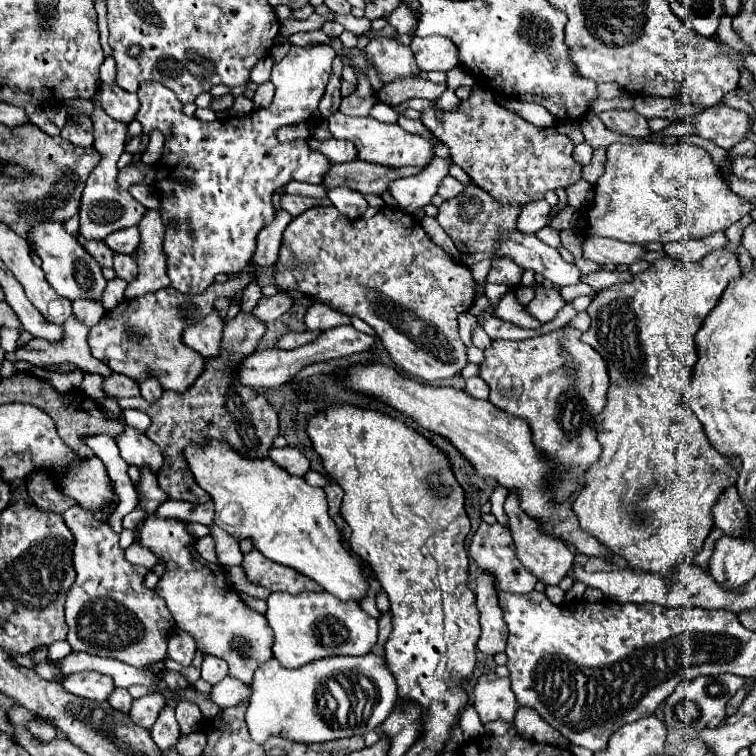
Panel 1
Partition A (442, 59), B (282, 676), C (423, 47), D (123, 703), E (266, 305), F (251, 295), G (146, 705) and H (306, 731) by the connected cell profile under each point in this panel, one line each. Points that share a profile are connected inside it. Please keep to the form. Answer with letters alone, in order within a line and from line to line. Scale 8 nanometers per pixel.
A C
B H
D
E
F
G

